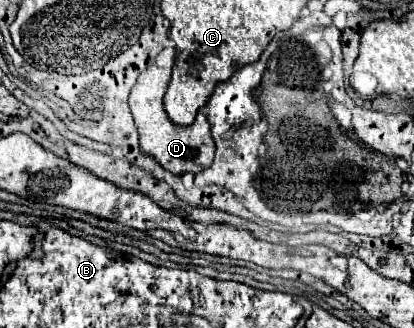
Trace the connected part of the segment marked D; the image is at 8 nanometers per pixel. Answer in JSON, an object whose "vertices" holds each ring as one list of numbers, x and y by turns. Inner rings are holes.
{"vertices":[[166,47,156,57,156,63,138,77,134,89,130,91,128,105,130,105,130,111,132,111,134,121,136,121,136,129,140,135,138,143,140,143,142,153,154,157,164,169,168,169,174,175,182,175,182,173,194,173,196,175,196,173,210,167,216,147,214,147,214,141,210,135,210,123,202,113,198,113,196,121,190,127,178,127,178,125,170,123,170,119,164,111,162,97,164,97,164,91,166,91,166,85,170,79,174,55,176,55,176,51,172,47]]}

